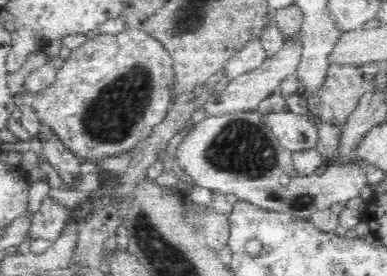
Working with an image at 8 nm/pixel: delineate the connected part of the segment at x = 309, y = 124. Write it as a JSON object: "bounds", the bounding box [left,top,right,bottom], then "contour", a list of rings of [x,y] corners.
{"bounds":[263,111,320,153],"contour":[[[281,111],[264,115],[263,120],[279,138],[284,149],[294,153],[317,148],[320,130],[315,121],[308,116]]]}

